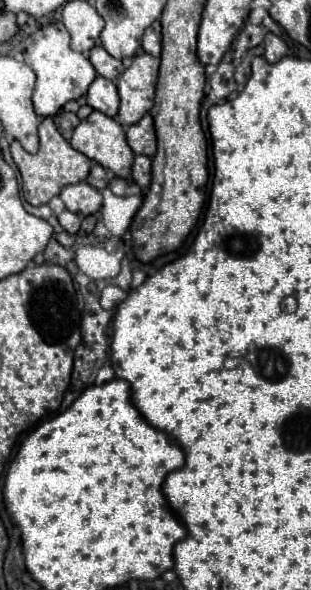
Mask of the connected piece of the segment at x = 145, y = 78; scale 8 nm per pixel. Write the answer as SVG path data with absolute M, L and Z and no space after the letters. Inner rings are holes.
M140 53L132 59L132 65L118 79L120 111L116 119L122 125L134 125L154 105L154 91L158 79L160 59L148 53Z

